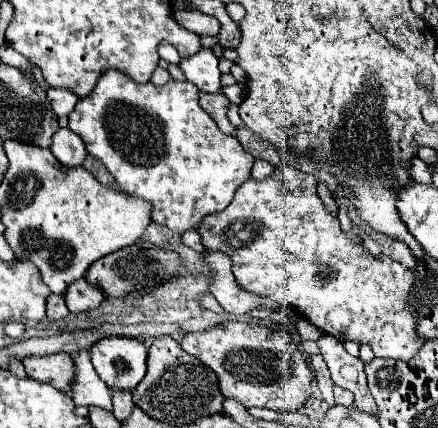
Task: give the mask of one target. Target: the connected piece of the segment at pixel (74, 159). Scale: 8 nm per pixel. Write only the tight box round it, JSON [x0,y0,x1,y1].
[51,128,87,166]

